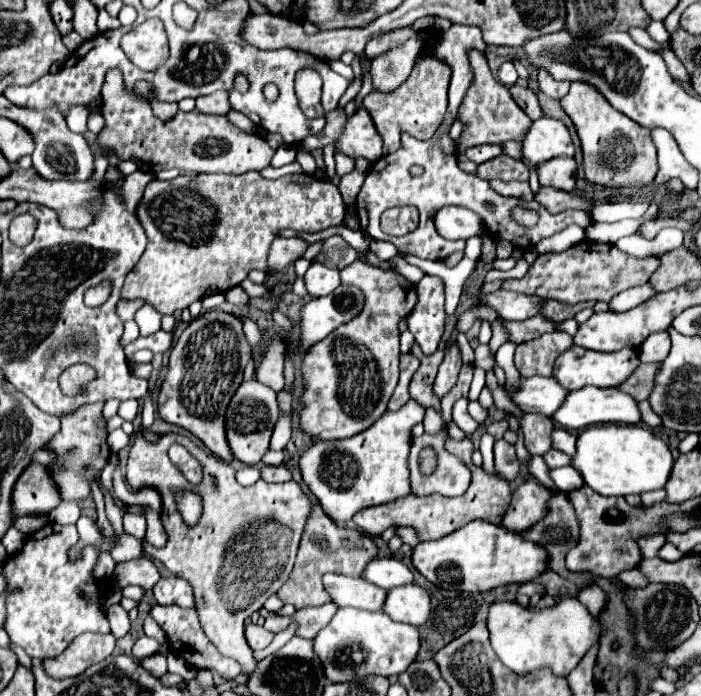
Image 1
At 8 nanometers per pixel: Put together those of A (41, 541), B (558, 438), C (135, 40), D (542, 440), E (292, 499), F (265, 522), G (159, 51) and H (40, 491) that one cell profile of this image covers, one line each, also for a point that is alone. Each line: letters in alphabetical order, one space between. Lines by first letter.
A
B
C G
D
E F
H

